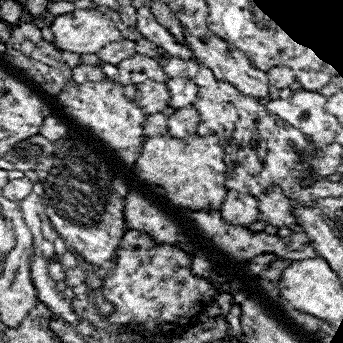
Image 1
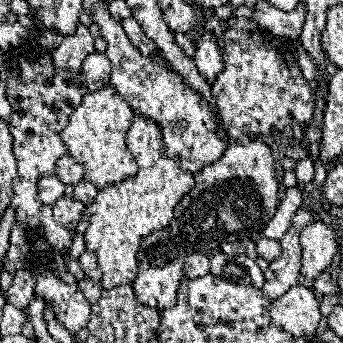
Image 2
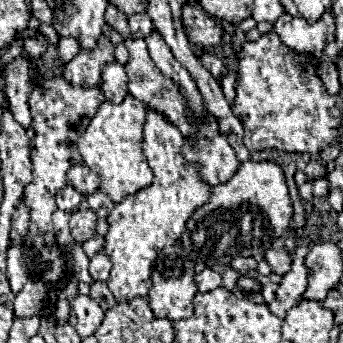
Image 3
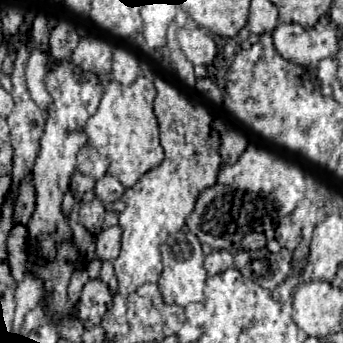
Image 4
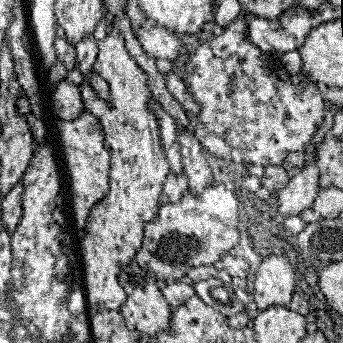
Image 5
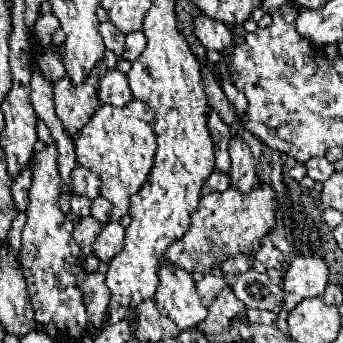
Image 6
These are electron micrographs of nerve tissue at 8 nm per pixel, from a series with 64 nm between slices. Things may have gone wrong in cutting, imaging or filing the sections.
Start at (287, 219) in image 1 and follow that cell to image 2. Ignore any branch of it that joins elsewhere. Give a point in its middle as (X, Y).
(70, 55)

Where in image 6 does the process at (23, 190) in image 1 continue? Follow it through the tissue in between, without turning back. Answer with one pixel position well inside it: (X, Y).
(272, 259)

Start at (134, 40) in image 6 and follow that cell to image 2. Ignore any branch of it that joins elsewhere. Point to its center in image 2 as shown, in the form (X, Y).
(119, 10)

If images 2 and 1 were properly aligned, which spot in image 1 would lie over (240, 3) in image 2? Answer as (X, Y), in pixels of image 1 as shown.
(232, 320)

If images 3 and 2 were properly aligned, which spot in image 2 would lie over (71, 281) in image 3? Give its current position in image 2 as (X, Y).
(60, 273)

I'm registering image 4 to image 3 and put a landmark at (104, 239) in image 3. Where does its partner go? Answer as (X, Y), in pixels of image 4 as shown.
(111, 224)

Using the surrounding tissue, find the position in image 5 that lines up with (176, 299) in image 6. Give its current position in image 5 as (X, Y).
(144, 309)

